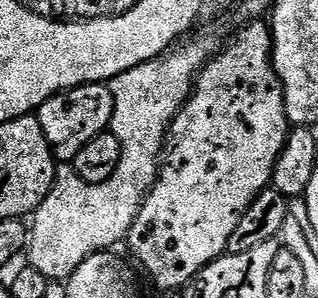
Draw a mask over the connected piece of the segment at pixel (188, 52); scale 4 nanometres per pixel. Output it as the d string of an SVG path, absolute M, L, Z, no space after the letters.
M219 27L216 31L207 31L204 35L195 36L189 43L182 42L174 49L150 59L147 63L137 65L109 81L113 93L113 117L110 132L121 141L121 165L117 165L117 173L109 181L87 183L75 172L74 166L59 165L55 169L55 180L39 208L33 212L29 223L29 242L25 248L29 265L37 269L37 273L45 273L49 281L66 281L72 273L91 255L98 251L114 248L114 243L122 244L127 238L129 229L143 208L143 198L151 192L155 176L159 174L159 162L167 141L167 132L177 113L195 88L195 81L203 71L203 66L220 51L229 39L229 31Z

